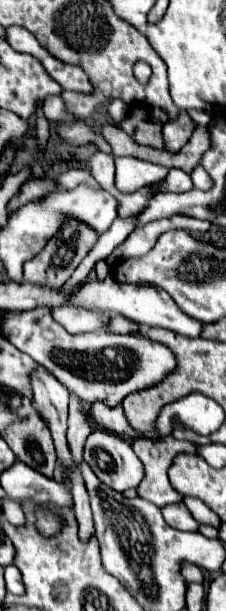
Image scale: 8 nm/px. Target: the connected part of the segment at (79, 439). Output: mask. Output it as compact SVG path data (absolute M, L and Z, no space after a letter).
M72 395L70 397L70 417L68 417L68 431L66 431L66 439L70 445L70 455L74 457L74 465L78 465L78 461L84 461L82 457L82 449L84 449L84 441L90 435L90 423L86 421L86 413L80 405L80 401Z

